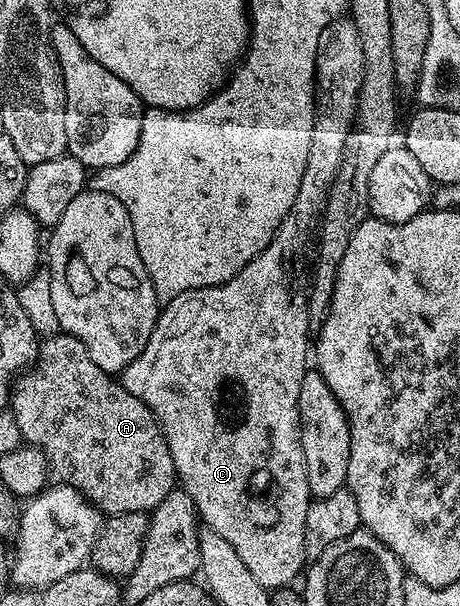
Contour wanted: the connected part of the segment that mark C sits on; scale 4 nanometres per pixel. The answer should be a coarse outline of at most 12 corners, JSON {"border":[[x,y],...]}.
{"border":[[350,18],[317,38],[301,190],[229,282],[166,301],[121,383],[198,519],[268,590],[313,499],[291,271],[363,81]]}

